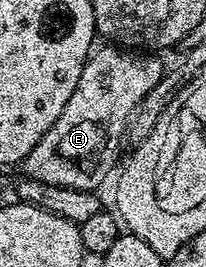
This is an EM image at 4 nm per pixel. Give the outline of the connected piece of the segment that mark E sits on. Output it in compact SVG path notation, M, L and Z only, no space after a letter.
M104 45L104 50L96 49L88 58L85 68L81 72L81 80L77 80L77 88L73 88L73 96L69 96L69 104L65 104L65 112L41 136L41 140L29 152L29 156L23 159L21 169L26 177L33 181L41 181L47 185L63 186L65 189L98 191L99 185L107 178L107 173L120 161L119 149L125 146L127 122L131 114L153 92L157 80L161 80L165 63L162 57L151 52L132 52L127 48L116 48L114 45Z

